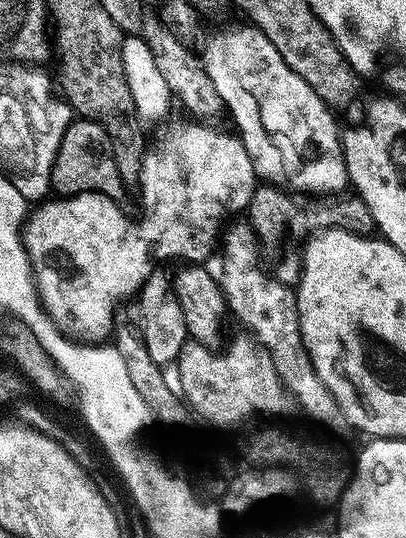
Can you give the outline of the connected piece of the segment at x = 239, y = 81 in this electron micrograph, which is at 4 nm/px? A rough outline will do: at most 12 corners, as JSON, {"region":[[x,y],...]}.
{"region":[[250,23],[201,59],[260,181],[348,187],[336,113]]}

